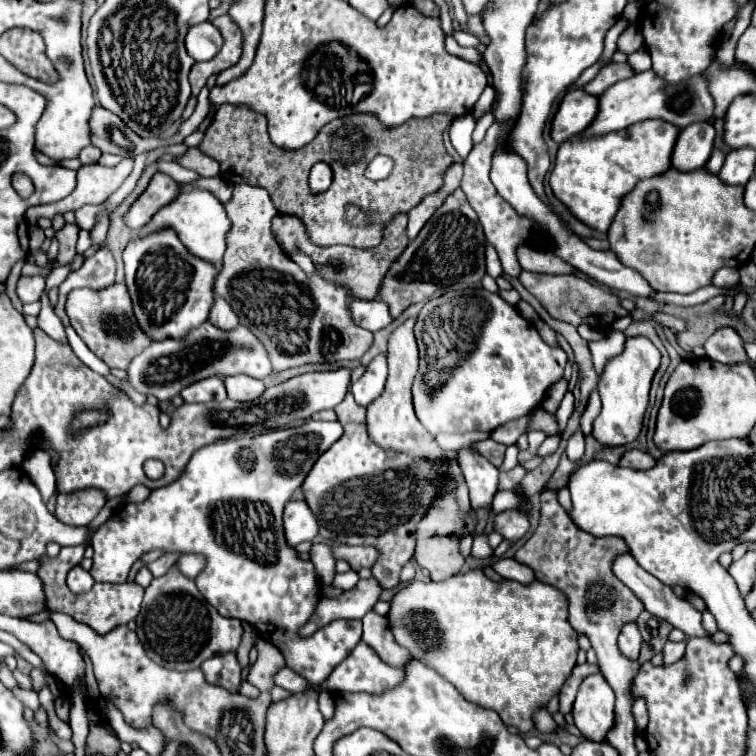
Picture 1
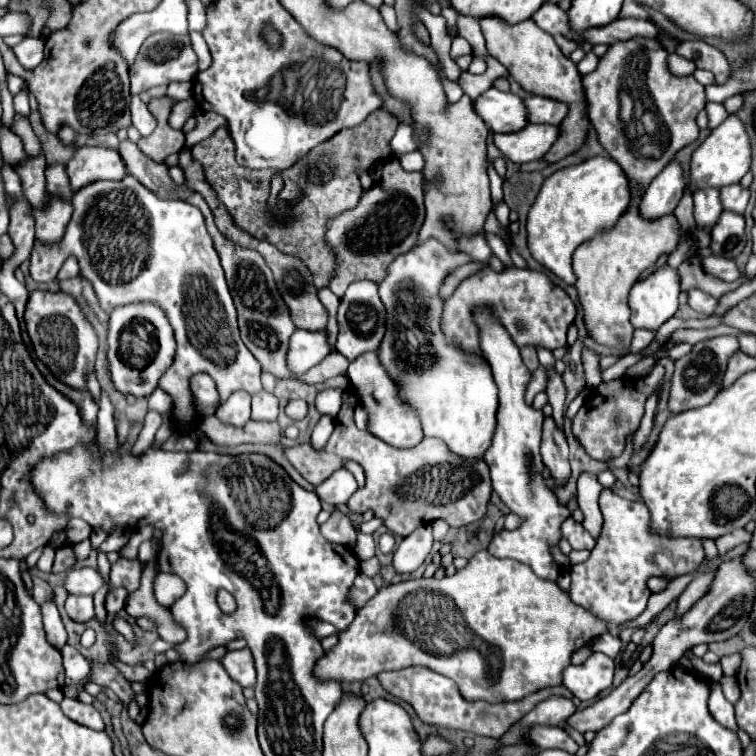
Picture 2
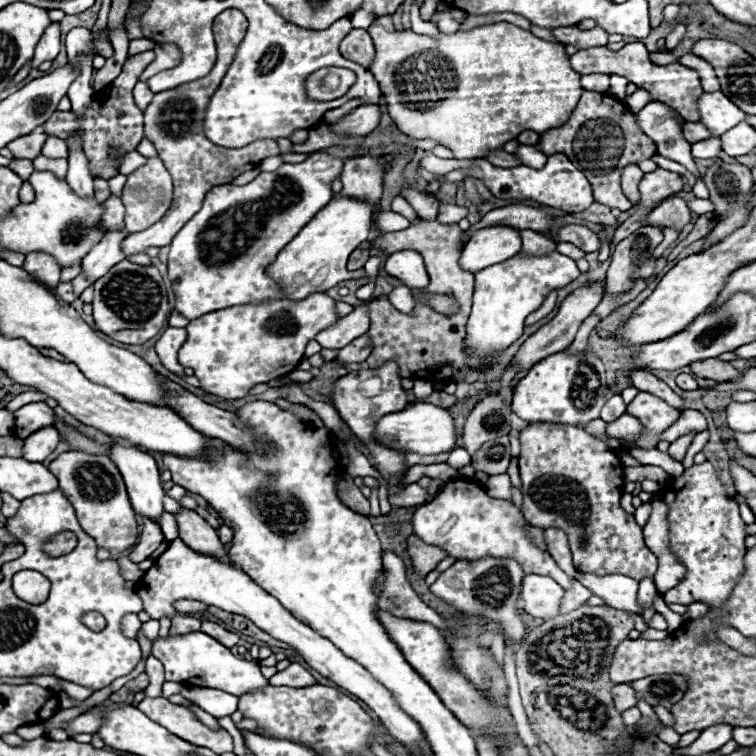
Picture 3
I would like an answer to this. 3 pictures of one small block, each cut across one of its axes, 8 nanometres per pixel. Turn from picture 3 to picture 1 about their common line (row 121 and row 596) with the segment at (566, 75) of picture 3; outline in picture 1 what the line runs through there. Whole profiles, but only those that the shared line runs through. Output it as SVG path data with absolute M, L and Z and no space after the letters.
M480 568L476 570L470 570L466 574L456 574L456 576L450 576L442 582L408 582L406 586L402 586L394 598L390 600L390 612L388 612L388 622L390 622L390 628L394 632L394 638L400 646L408 648L412 658L428 664L430 668L434 668L444 680L448 680L450 684L454 684L458 688L458 692L472 704L478 704L482 708L490 708L494 712L498 712L498 716L502 718L502 722L506 726L516 726L522 734L530 732L534 728L534 712L538 712L540 708L544 708L552 696L556 696L560 692L560 688L564 686L564 682L568 680L568 676L572 674L572 668L576 666L576 654L578 654L578 632L574 632L574 628L570 628L570 622L568 622L568 598L566 594L562 594L558 588L552 588L550 584L544 584L540 580L534 580L530 584L520 584L516 580L490 580Z

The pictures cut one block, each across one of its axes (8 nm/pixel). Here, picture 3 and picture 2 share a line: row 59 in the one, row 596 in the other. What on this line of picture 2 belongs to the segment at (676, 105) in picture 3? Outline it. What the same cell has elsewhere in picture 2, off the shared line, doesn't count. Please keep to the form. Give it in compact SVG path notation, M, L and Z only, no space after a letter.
M602 490L600 494L600 510L604 516L600 538L590 554L590 558L582 564L576 564L572 568L572 586L570 586L570 598L586 608L592 616L598 620L604 620L608 626L608 632L612 636L620 636L620 626L624 622L630 622L638 618L648 602L650 588L646 586L650 576L670 576L676 578L680 574L694 572L698 564L704 560L704 550L698 538L672 538L672 536L658 536L650 532L650 510L642 502L630 502L614 494L612 490Z

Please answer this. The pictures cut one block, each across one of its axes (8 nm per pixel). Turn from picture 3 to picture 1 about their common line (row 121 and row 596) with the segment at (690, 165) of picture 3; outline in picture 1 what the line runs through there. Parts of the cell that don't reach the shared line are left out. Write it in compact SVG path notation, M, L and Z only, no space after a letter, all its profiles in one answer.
M630 552L618 554L618 556L614 558L614 562L612 562L612 572L614 572L614 576L616 576L620 582L624 582L624 584L642 600L644 610L648 610L652 616L670 622L674 628L680 628L688 638L692 638L692 636L698 636L698 638L706 636L706 638L708 638L708 636L710 636L710 634L704 630L704 626L702 626L702 614L700 614L698 610L694 610L684 598L674 596L674 592L672 592L670 586L664 586L660 580L656 580L652 574L648 574L644 568L640 568L638 562L634 560L634 556L632 556Z

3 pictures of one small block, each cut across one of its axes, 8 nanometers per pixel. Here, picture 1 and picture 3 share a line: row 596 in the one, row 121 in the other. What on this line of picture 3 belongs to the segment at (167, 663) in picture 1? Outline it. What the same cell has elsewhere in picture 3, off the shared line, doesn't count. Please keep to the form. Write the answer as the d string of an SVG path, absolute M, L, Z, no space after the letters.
M232 8L232 10L224 10L222 14L218 14L214 20L217 60L212 72L206 78L200 78L196 82L188 82L184 86L154 94L152 102L144 110L144 138L148 138L154 144L158 158L164 162L166 170L172 174L174 200L160 222L156 222L154 226L150 226L144 232L130 234L122 242L126 256L142 254L150 246L158 246L158 248L168 246L172 242L174 234L178 234L178 230L202 208L202 198L210 188L220 186L220 184L230 184L236 176L248 172L248 170L254 170L264 158L280 154L276 140L268 140L268 148L222 148L222 146L212 144L204 136L202 120L204 120L206 106L210 102L210 96L220 86L226 70L230 68L230 64L236 56L236 50L246 36L247 28L248 20L244 18L244 14L240 10Z

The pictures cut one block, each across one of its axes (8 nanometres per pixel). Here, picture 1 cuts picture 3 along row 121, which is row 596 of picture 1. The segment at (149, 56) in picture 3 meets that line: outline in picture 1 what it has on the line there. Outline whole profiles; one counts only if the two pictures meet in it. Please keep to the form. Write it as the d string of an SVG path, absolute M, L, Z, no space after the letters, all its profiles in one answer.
M62 547L56 558L48 558L42 556L40 562L40 570L38 576L42 576L42 582L46 584L46 598L48 598L48 608L52 612L64 612L68 616L72 616L78 622L88 624L90 628L94 628L98 634L106 634L112 628L120 626L120 624L128 624L130 620L134 620L140 612L140 604L142 604L142 596L144 596L144 588L138 586L136 582L130 584L94 584L94 588L88 594L72 594L68 590L66 577L70 569L78 565L84 557L85 547Z

